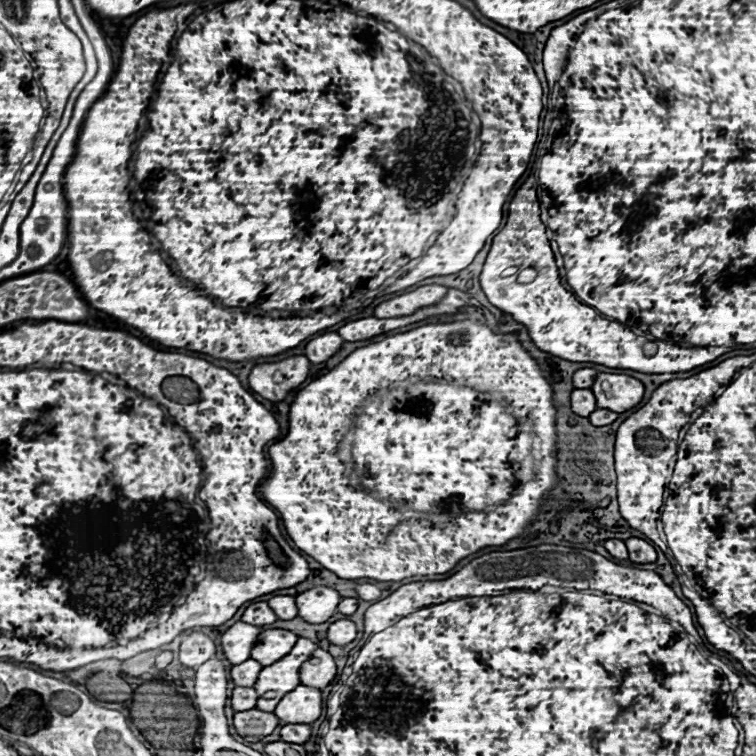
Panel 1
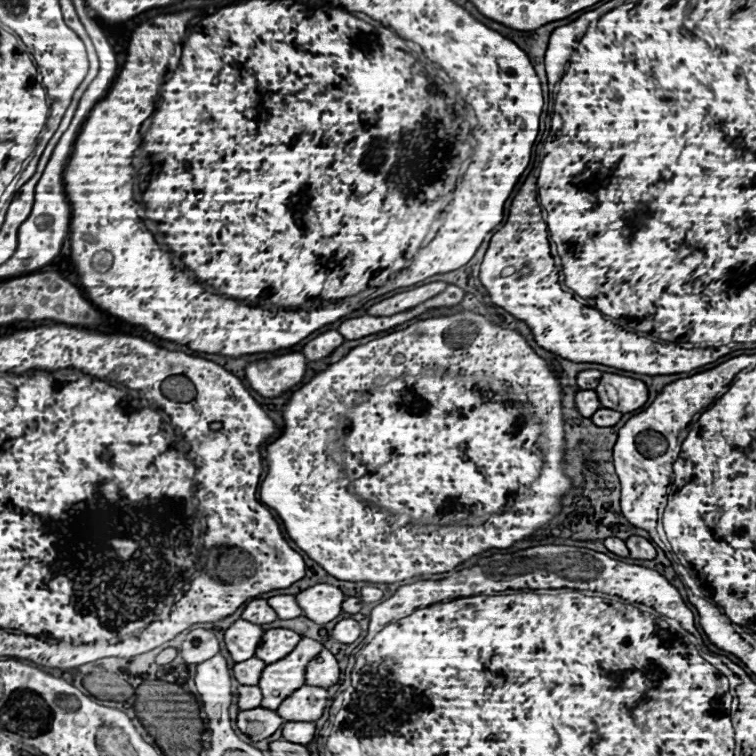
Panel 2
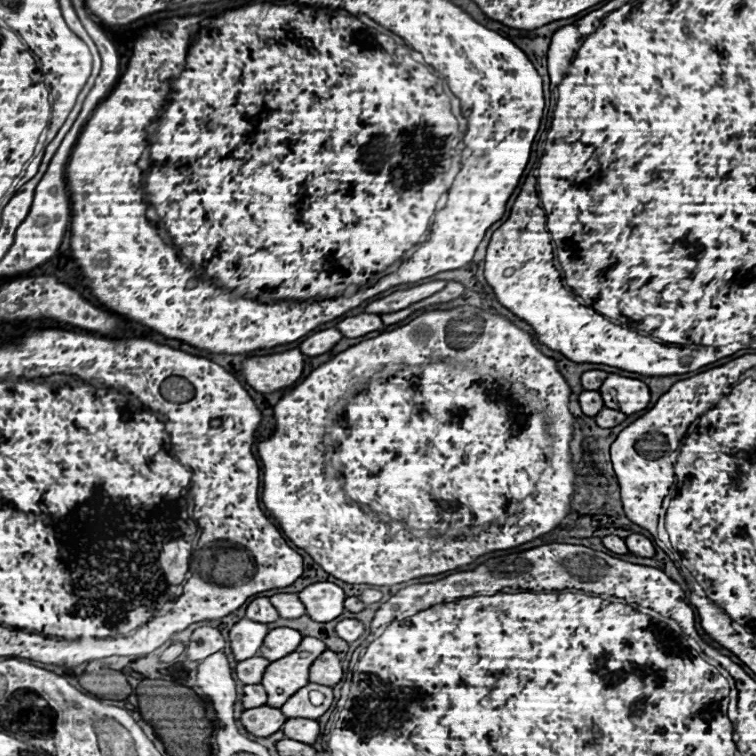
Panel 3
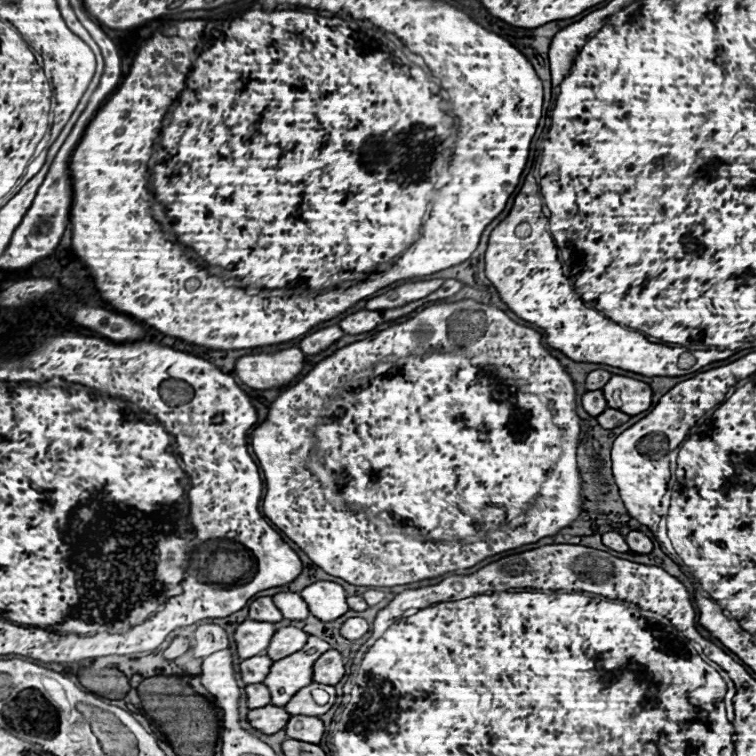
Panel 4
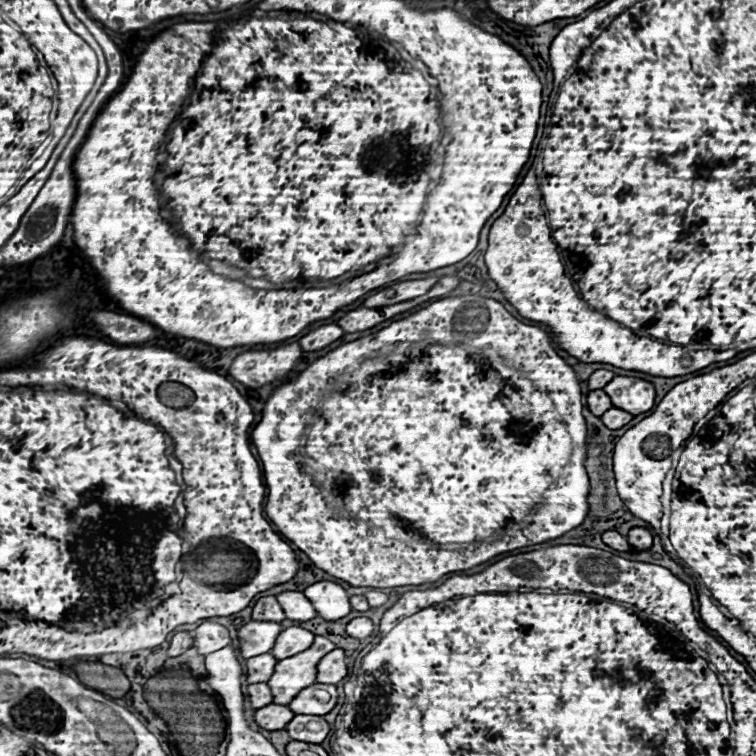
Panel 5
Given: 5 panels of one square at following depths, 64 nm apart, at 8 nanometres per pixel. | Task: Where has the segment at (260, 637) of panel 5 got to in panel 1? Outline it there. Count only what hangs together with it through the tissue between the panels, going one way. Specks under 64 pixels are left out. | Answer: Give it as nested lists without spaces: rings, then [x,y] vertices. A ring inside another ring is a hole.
[[[236,622],[222,634],[222,650],[230,664],[240,664],[250,658],[250,648],[258,642],[258,634],[262,630],[258,626],[250,626],[246,622]]]

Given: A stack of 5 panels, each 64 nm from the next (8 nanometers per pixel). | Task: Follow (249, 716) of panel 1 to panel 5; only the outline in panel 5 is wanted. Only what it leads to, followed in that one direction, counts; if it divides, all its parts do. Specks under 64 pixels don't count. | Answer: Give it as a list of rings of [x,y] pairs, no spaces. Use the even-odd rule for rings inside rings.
[[[268,704],[264,708],[258,708],[254,714],[254,720],[258,726],[274,732],[274,730],[284,730],[286,724],[294,718],[296,714],[288,706],[280,704]]]

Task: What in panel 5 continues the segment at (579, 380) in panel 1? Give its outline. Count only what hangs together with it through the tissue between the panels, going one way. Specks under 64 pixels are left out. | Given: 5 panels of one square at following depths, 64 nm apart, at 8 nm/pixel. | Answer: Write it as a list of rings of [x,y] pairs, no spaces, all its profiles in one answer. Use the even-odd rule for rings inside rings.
[[[596,370],[590,380],[588,380],[588,387],[590,390],[603,389],[616,374],[610,372],[610,370]]]

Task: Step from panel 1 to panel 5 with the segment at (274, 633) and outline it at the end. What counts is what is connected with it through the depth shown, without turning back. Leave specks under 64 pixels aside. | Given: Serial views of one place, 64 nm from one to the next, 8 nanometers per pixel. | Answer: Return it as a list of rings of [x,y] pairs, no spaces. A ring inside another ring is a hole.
[[[292,626],[292,628],[286,628],[274,648],[272,648],[272,654],[276,656],[276,660],[284,660],[288,656],[294,656],[298,652],[304,652],[306,648],[310,648],[310,644],[314,642],[314,634],[306,628],[300,628],[300,626]]]

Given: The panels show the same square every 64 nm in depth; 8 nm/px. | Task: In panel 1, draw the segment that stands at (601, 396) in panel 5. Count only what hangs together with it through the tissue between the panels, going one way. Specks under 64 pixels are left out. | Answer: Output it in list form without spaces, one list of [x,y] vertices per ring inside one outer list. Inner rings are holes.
[[[576,388],[572,392],[572,410],[578,414],[578,416],[590,416],[590,412],[594,412],[596,408],[596,398],[592,394],[592,390],[588,388]]]

